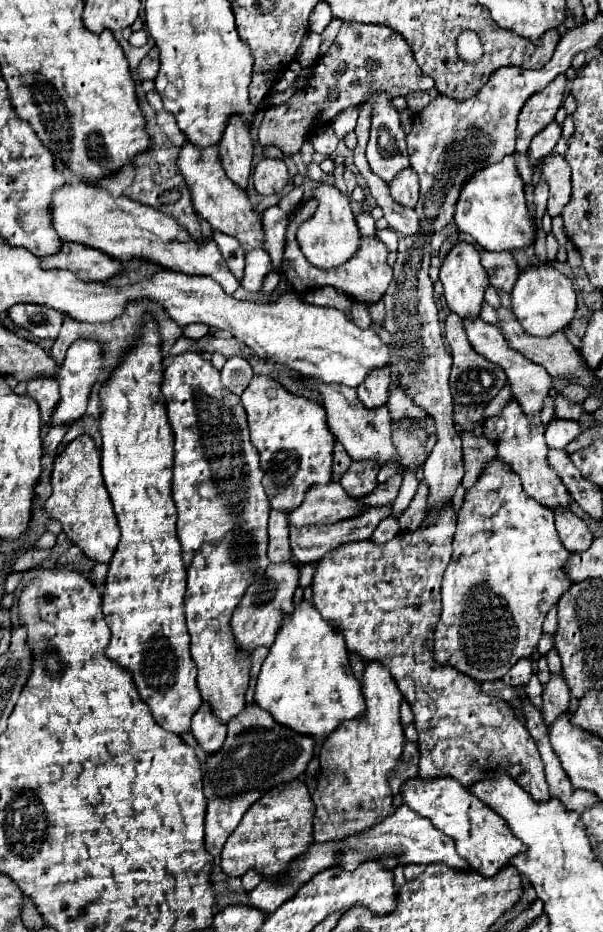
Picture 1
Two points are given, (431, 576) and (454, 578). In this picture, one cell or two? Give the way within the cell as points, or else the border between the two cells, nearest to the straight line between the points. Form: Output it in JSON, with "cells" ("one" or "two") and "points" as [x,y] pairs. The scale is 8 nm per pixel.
{"cells":"two","points":[[456,516],[456,532],[452,543],[453,553],[441,584],[442,612],[434,633],[435,657]]}

